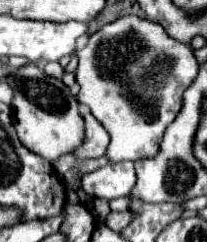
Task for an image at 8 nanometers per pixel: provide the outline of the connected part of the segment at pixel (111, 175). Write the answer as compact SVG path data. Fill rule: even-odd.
M132 161L108 163L106 167L100 167L82 177L84 193L106 201L130 195L134 183L136 183L136 173Z

